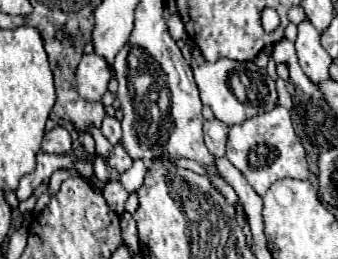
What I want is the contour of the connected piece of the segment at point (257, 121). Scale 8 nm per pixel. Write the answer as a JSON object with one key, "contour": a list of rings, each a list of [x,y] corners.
{"contour":[[[280,103],[268,113],[256,115],[239,125],[232,125],[228,133],[225,157],[246,177],[246,181],[258,195],[264,195],[268,187],[278,179],[308,177],[306,151],[294,133],[288,109]]]}

